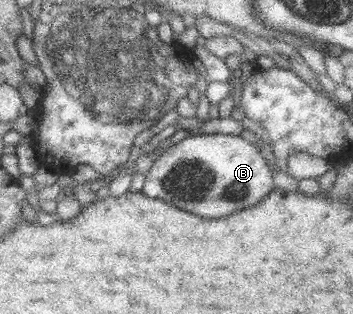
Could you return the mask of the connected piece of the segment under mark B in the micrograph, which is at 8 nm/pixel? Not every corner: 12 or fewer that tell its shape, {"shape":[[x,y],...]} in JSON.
{"shape":[[196,134],[156,157],[143,192],[206,219],[278,188],[265,148]]}

